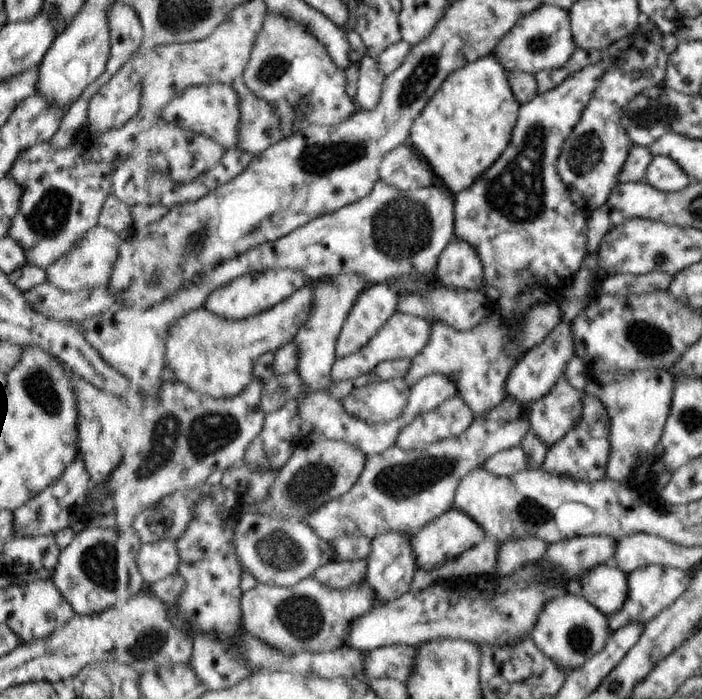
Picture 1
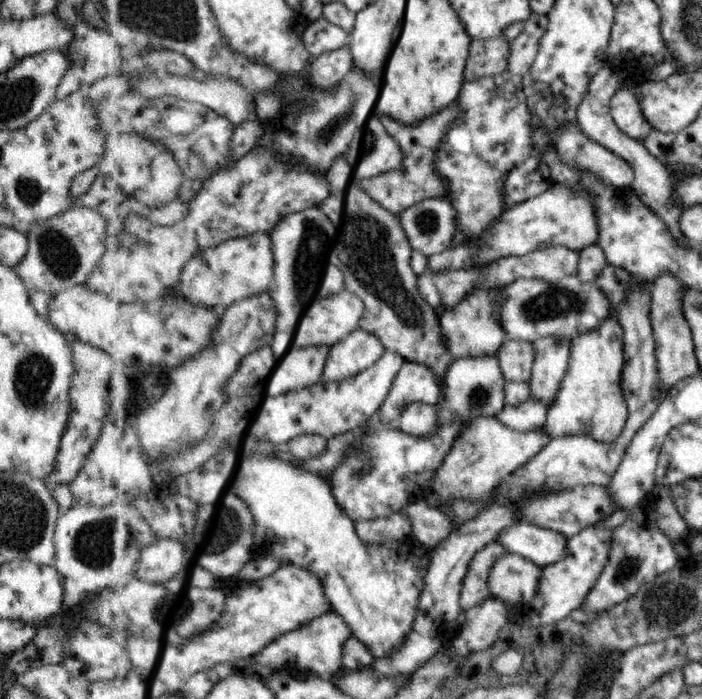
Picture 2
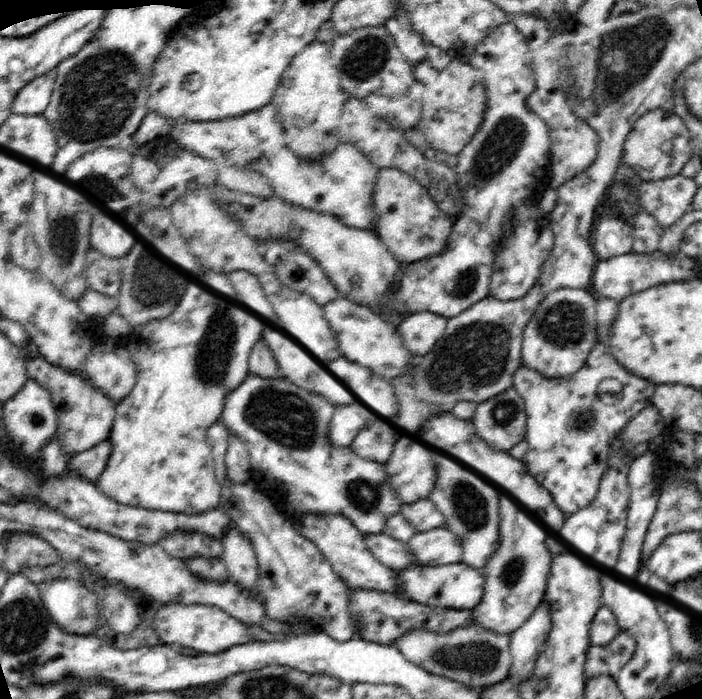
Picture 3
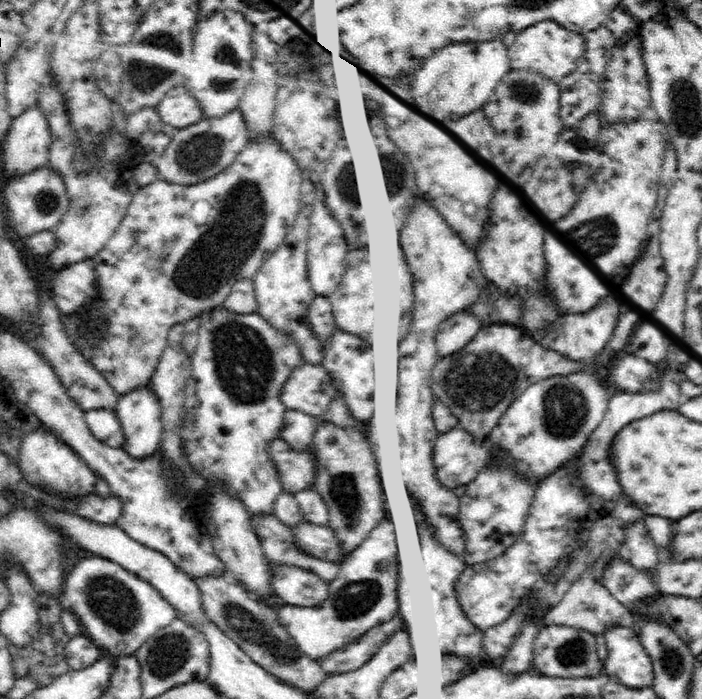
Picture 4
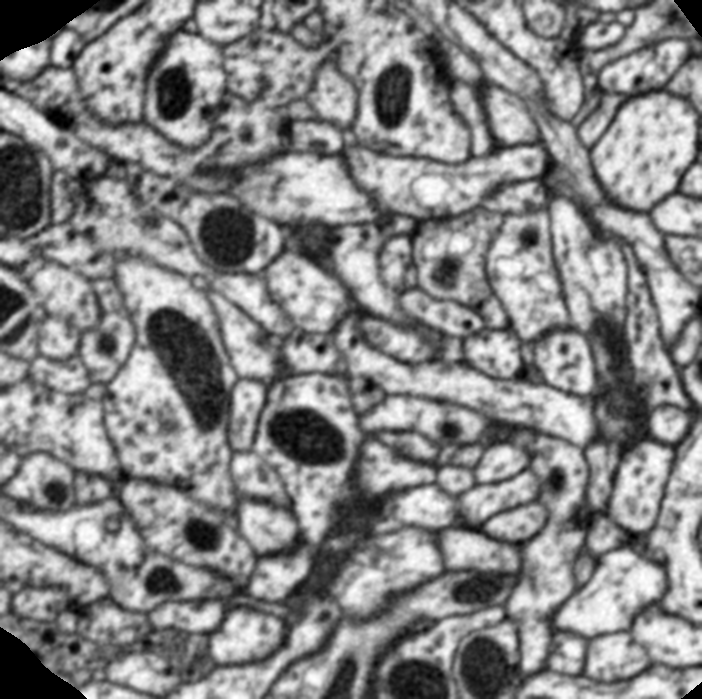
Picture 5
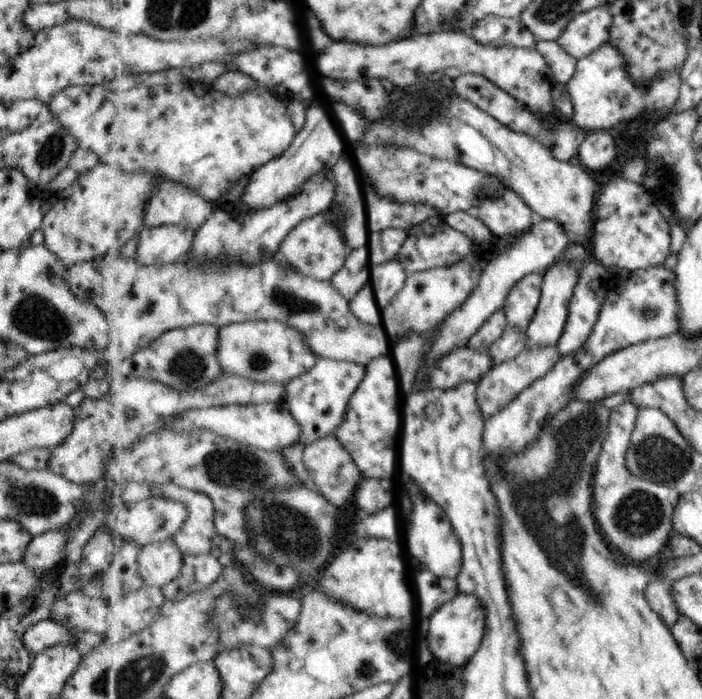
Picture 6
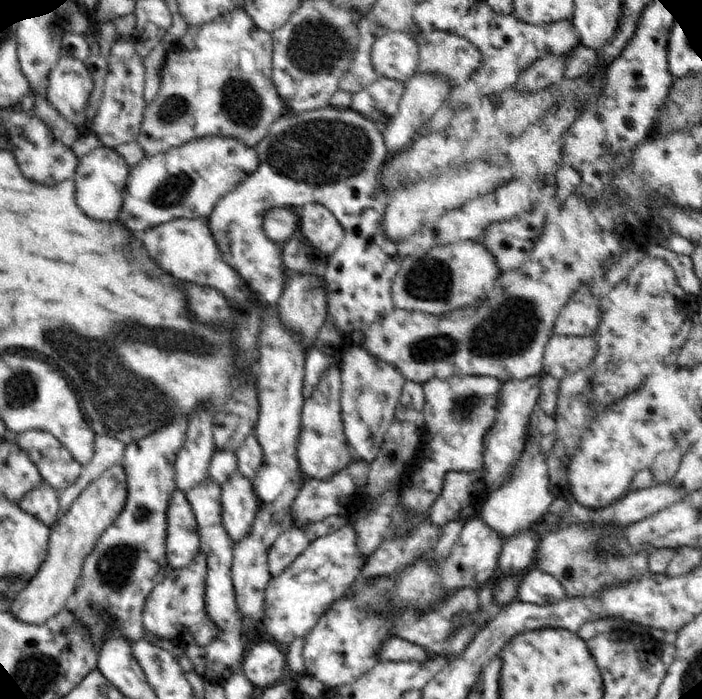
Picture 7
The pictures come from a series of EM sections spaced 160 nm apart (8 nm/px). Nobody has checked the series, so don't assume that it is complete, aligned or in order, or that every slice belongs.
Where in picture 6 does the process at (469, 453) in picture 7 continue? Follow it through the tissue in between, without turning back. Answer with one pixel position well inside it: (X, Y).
(314, 247)

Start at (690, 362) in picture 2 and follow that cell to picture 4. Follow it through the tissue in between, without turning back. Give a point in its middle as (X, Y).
(252, 625)

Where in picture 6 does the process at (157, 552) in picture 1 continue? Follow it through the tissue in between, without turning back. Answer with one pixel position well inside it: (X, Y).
(161, 563)

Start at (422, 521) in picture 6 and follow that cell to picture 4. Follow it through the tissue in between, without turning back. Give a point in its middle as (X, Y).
(104, 426)

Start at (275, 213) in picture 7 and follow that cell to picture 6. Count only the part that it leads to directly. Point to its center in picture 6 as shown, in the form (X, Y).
(376, 495)

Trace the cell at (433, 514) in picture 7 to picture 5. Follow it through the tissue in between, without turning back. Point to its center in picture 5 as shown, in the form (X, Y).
(451, 257)

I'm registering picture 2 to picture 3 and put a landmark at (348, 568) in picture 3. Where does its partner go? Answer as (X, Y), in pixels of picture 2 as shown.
(539, 440)

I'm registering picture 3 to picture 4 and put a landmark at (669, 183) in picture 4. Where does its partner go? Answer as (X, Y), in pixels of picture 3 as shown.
(542, 59)

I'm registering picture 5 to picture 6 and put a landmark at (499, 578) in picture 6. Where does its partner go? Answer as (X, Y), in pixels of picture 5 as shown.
(287, 620)

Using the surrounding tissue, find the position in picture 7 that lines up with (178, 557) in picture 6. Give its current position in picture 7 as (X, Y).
(383, 73)

